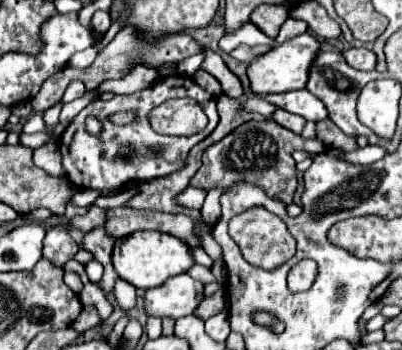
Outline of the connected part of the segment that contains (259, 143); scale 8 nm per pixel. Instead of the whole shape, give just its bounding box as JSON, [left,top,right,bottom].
[192,121,326,203]

